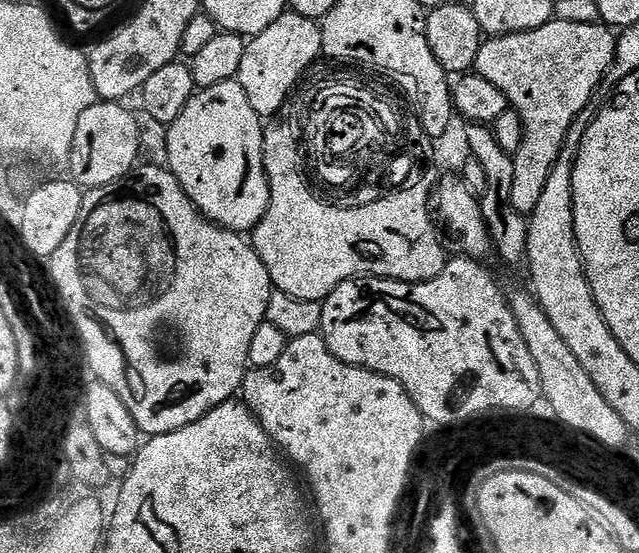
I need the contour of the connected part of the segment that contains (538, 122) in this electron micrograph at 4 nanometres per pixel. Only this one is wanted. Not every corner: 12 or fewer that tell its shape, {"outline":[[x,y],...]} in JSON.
{"outline":[[604,23],[482,40],[476,76],[523,123],[511,203],[535,211],[617,58]]}

